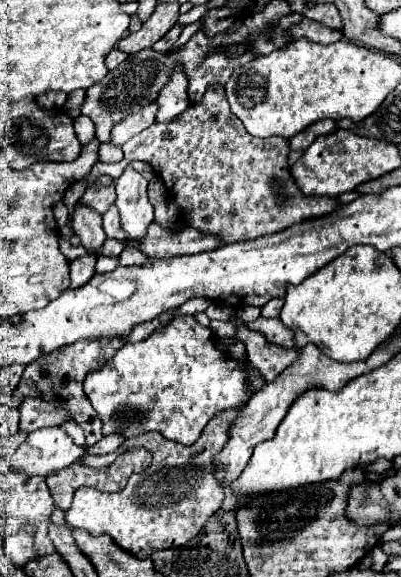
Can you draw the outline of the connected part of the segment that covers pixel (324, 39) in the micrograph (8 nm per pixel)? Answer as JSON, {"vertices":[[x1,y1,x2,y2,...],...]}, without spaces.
{"vertices":[[303,17,303,21,301,21,297,27,293,27,291,33,293,33,295,39,299,39,299,37,307,37,309,41,323,43,323,45,327,45,327,43,335,43,335,41,343,39,343,35,341,35,339,31,329,29,329,27,325,27,323,23,311,21,311,19,307,19,307,17]]}

